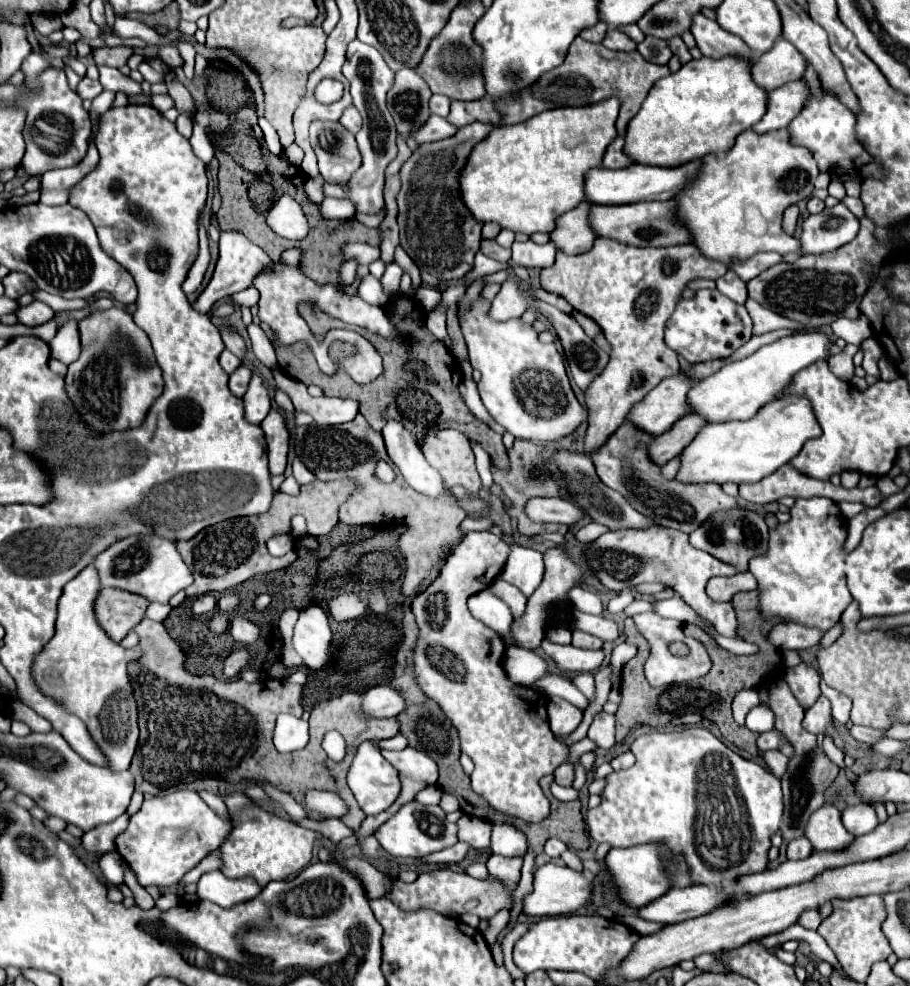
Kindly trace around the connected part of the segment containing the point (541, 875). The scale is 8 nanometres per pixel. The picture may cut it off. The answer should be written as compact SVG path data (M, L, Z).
M546 863L536 869L534 873L534 891L524 897L524 913L534 915L534 917L544 917L544 915L574 915L578 909L586 907L592 899L594 891L594 881L586 879L582 871L574 871L566 865L554 865Z

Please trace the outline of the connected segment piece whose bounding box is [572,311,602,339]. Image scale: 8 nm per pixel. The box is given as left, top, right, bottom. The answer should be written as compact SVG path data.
M572 311L572 317L576 317L576 321L578 321L578 325L584 329L584 333L588 335L588 337L592 337L592 339L596 339L602 331L600 331L600 327L590 319L590 317L586 317L586 315L582 315L582 313L578 313L578 311Z

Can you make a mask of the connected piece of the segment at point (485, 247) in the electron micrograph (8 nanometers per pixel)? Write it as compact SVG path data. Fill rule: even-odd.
M482 239L480 251L482 251L484 255L488 255L488 257L500 261L500 263L508 263L508 261L510 261L510 249L500 247L494 239Z

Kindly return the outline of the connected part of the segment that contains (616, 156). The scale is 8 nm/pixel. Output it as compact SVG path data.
M616 137L612 143L610 143L610 147L608 147L608 151L606 151L606 155L604 155L604 167L606 169L624 169L624 167L630 167L634 161L624 153L624 139L622 137Z

